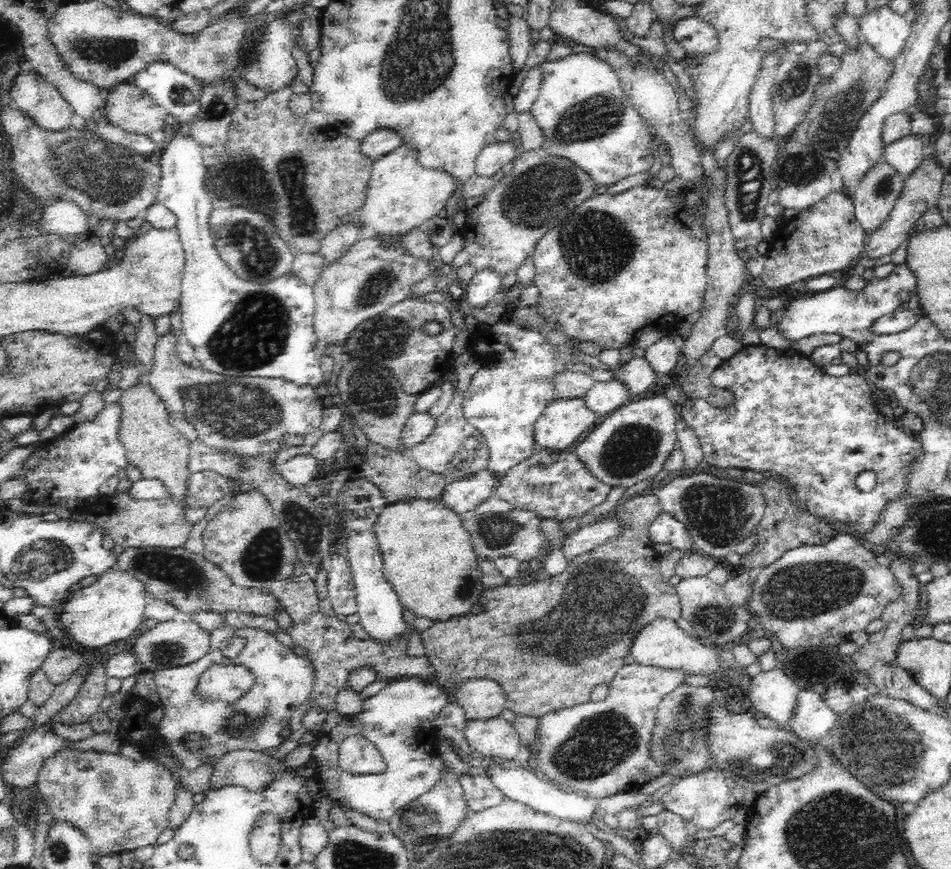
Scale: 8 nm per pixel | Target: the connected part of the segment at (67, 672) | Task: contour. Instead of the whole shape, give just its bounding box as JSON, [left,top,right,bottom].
[41,647,84,686]

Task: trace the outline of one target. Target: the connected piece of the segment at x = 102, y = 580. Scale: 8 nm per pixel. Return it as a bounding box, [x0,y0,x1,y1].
[58,566,148,648]

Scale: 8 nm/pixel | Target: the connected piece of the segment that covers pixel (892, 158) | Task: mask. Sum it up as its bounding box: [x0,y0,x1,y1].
[881,135,925,177]

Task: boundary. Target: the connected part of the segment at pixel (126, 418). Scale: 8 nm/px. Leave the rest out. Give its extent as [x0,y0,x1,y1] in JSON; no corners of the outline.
[119,384,189,501]

